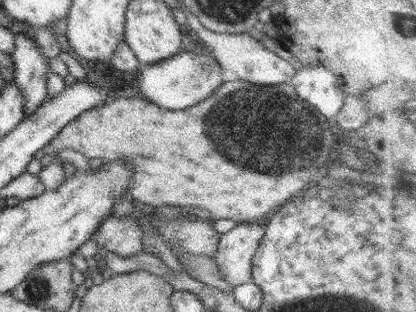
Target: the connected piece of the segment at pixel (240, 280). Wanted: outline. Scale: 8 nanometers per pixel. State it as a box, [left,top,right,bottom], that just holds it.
[213,222,265,286]

